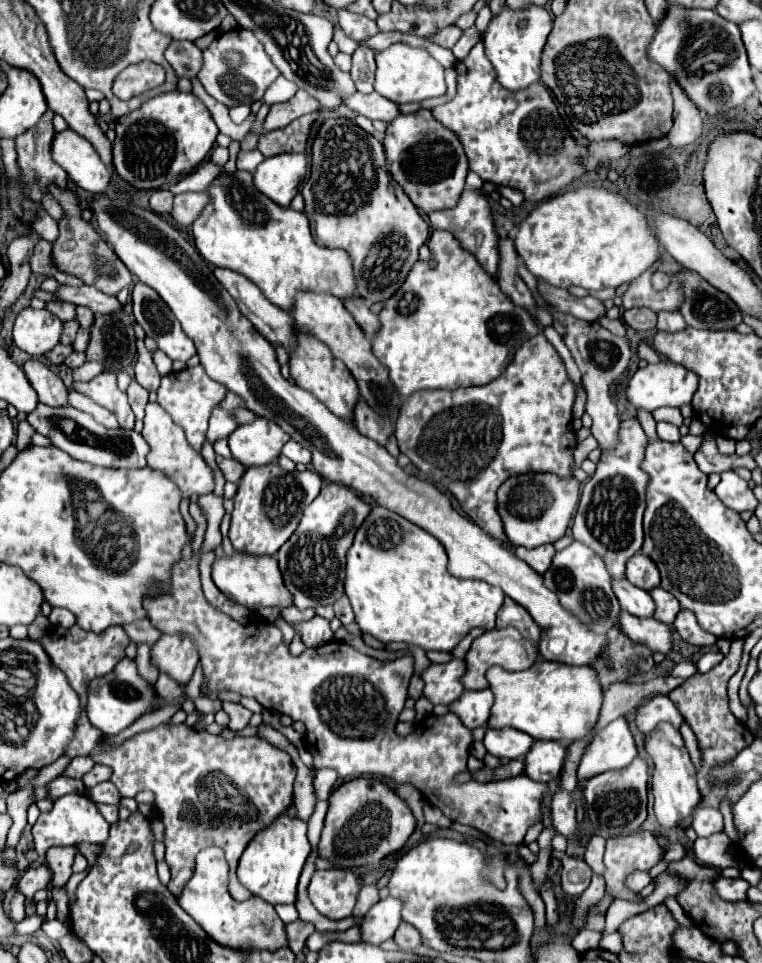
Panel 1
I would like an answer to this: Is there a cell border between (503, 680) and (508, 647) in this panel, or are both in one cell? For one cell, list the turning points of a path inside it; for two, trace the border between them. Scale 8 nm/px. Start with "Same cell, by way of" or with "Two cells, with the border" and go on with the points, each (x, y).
Two cells, with the border (489, 688), (486, 673), (493, 666), (503, 667), (506, 671), (518, 672), (525, 671), (534, 665)

